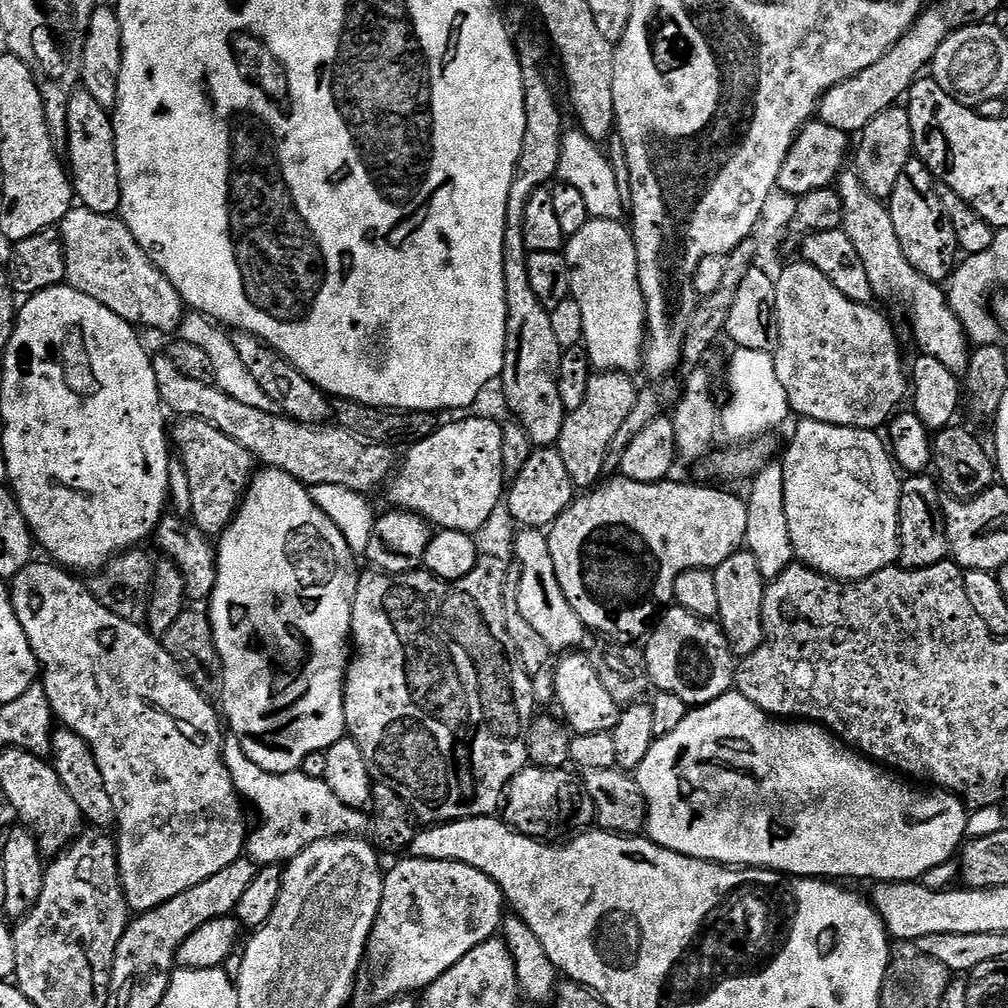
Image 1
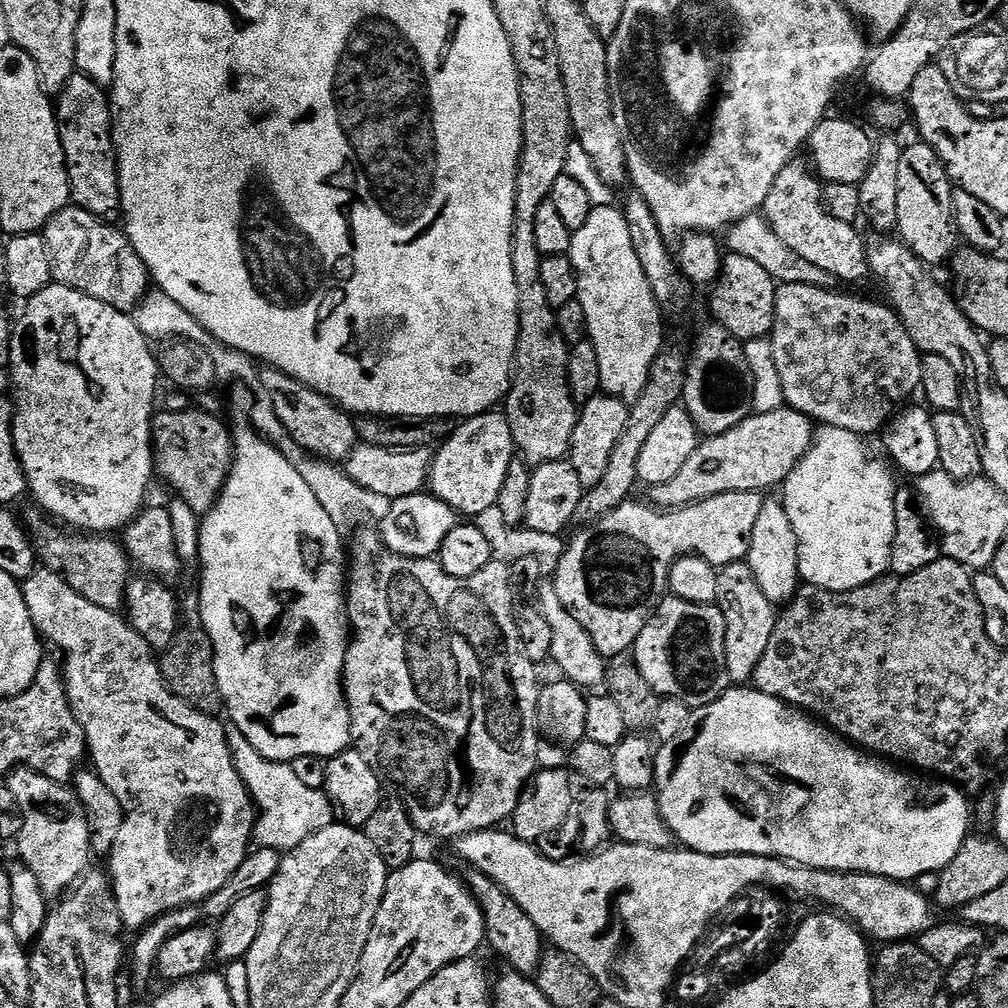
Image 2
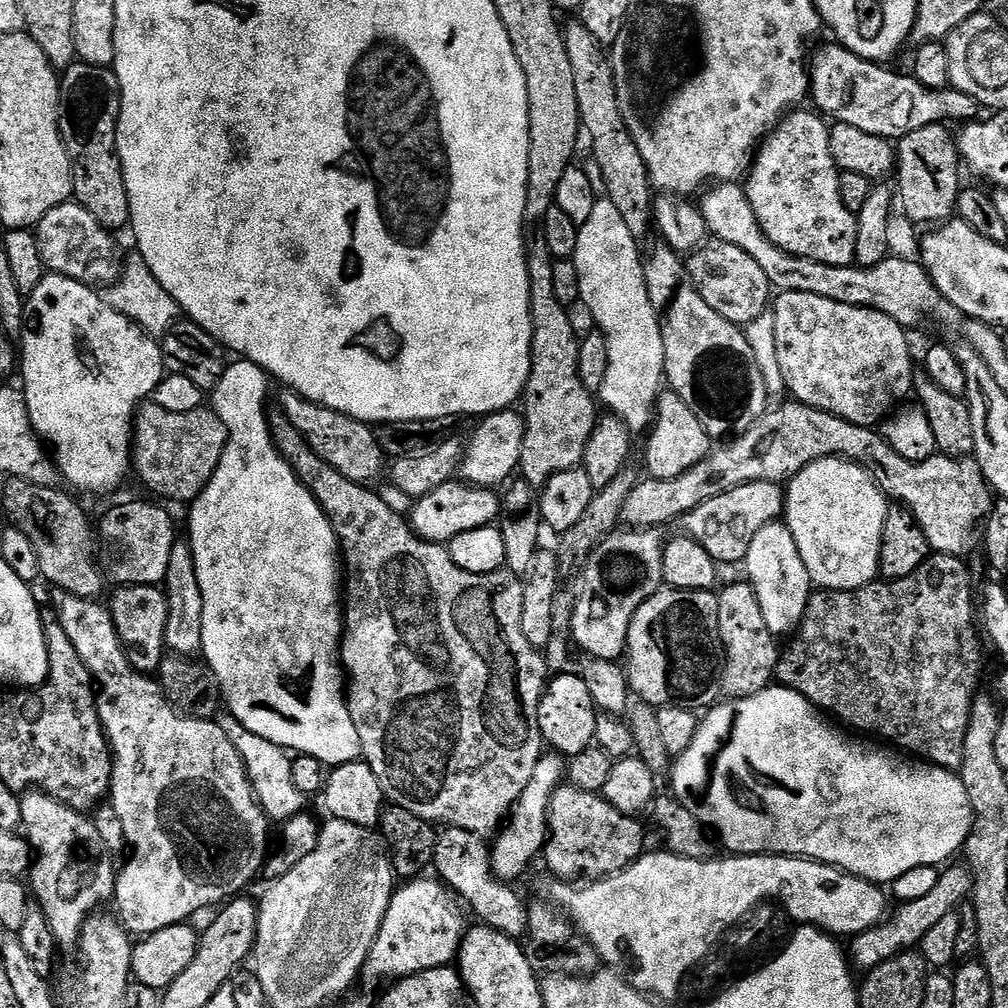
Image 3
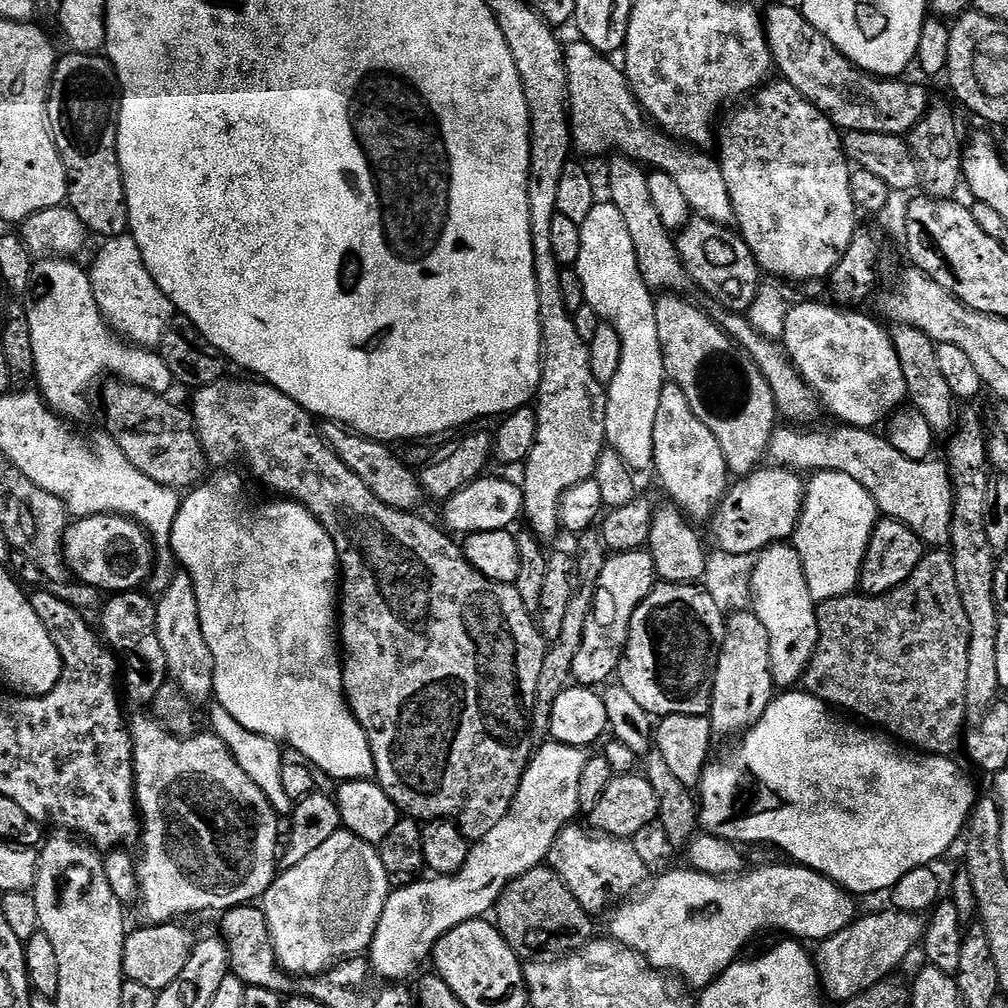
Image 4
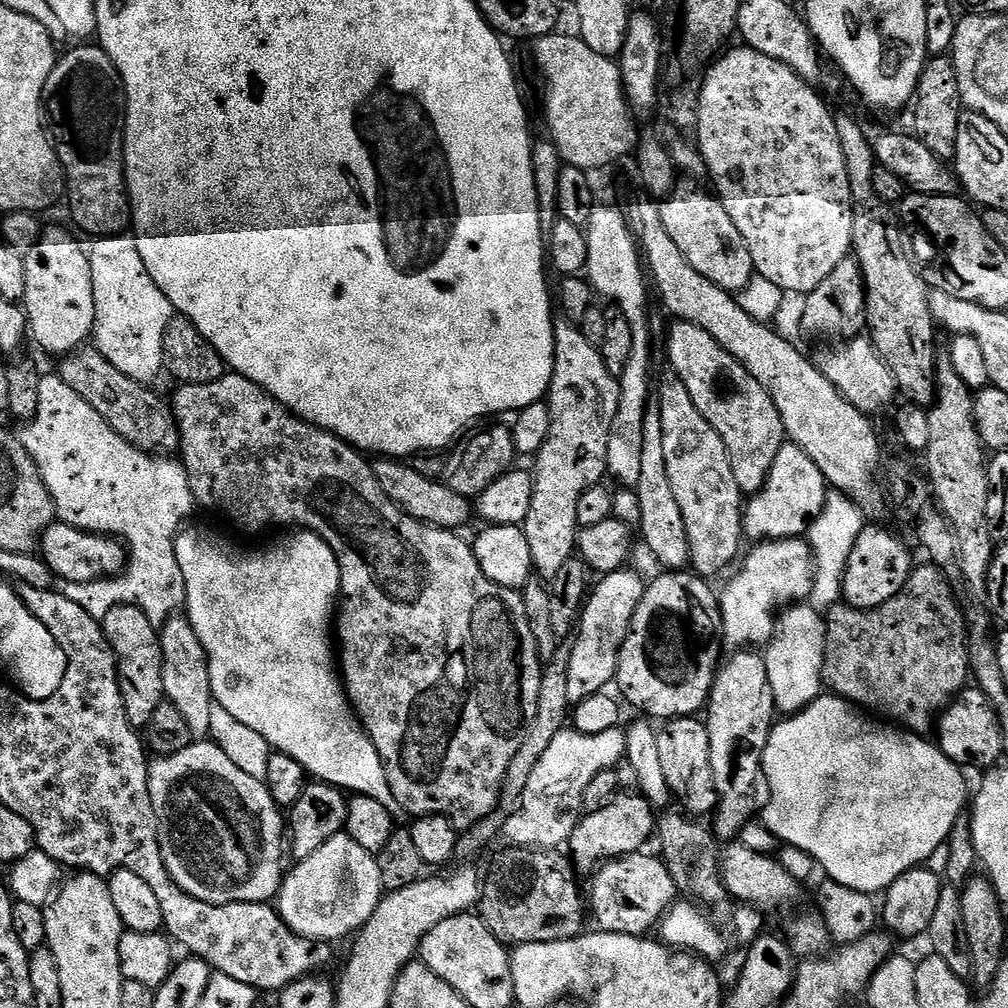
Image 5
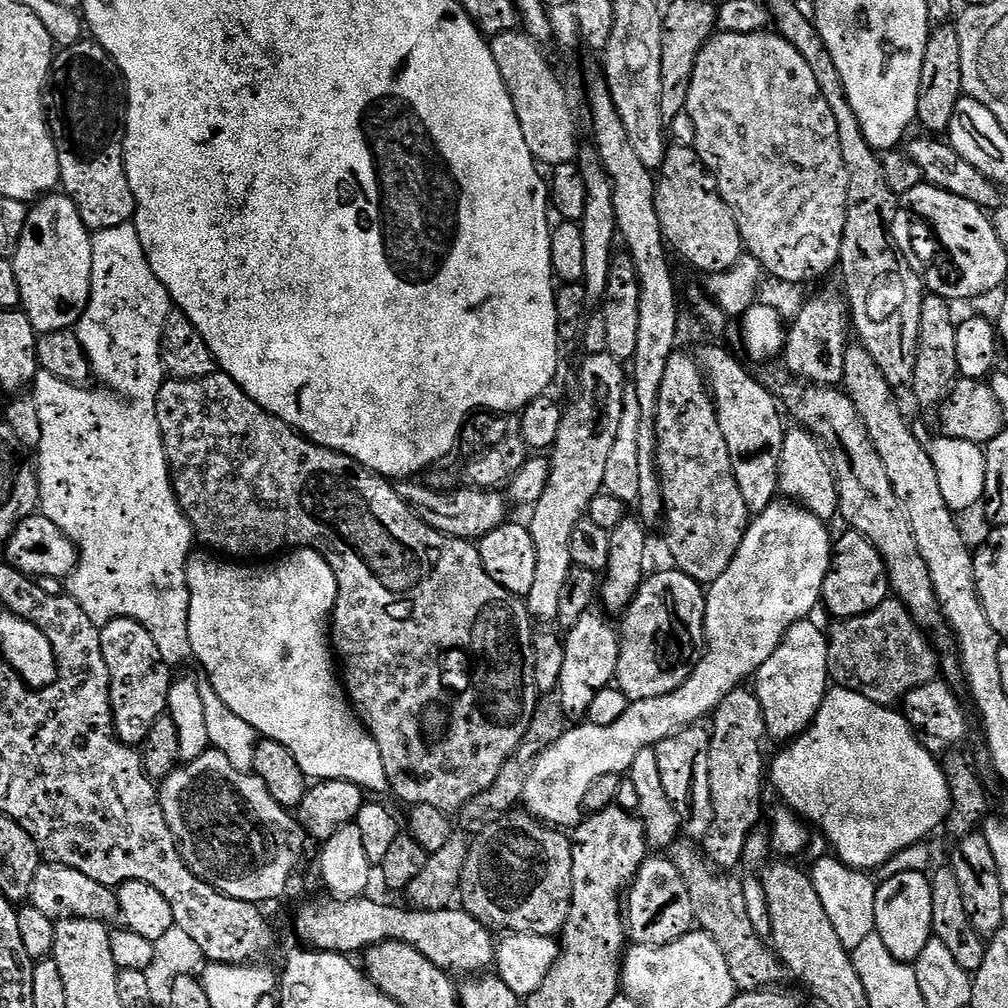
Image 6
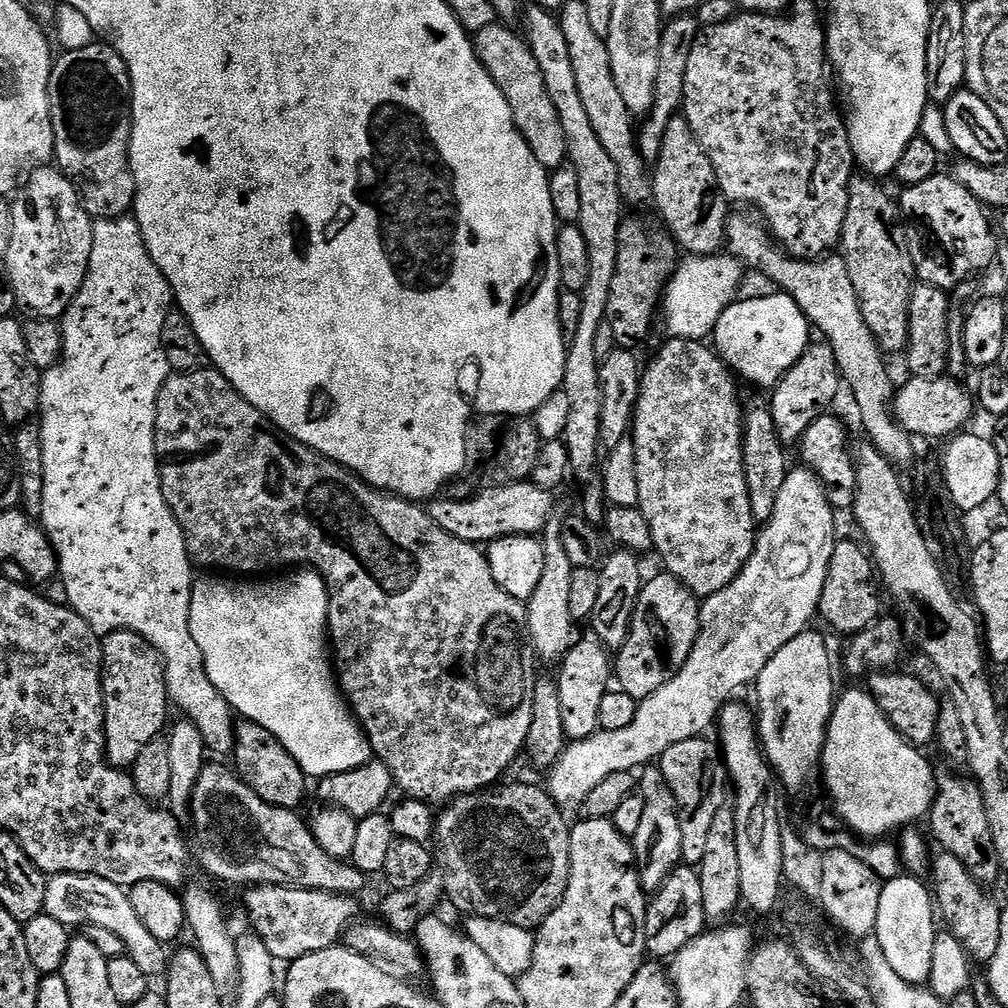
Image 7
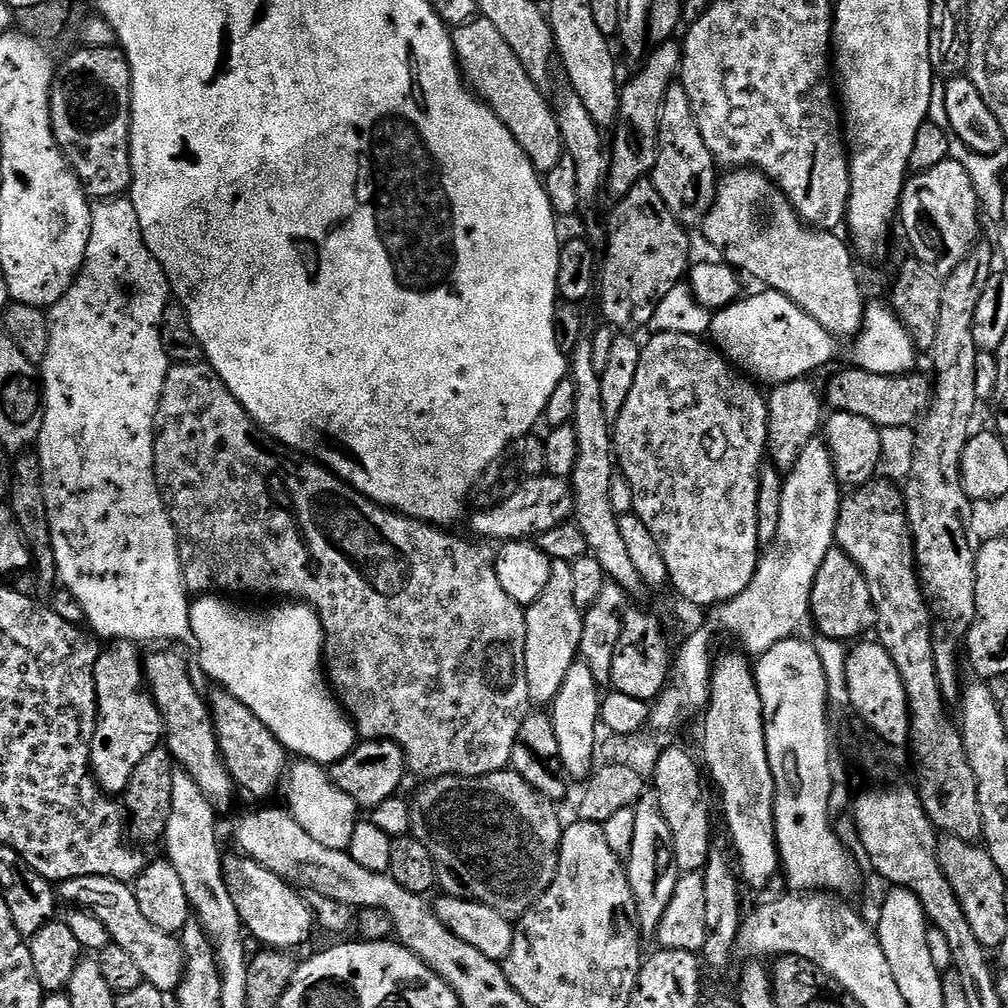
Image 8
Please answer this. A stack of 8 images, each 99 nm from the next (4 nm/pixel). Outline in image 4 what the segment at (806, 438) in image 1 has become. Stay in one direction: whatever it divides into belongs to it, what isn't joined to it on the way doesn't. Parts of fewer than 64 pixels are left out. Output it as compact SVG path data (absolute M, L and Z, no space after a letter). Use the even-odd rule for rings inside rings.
M817 472L807 481L794 547L802 558L806 586L816 601L851 596L857 591L862 562L877 519L874 498L866 486L862 486L862 482L854 482L850 474Z

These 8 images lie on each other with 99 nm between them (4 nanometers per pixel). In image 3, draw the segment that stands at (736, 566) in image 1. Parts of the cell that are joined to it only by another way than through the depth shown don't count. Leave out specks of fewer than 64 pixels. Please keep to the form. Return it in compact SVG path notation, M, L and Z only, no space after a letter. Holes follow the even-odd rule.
M728 584L719 589L716 601L722 645L722 671L718 684L725 697L741 700L758 694L773 683L781 649L776 648L777 637L772 635L770 626L766 626L766 618L762 618L762 606L758 606L751 584Z

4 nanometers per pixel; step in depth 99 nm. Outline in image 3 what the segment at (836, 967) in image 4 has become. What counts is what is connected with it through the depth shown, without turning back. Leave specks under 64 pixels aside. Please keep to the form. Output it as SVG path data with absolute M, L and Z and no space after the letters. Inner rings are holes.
M953 863L953 868L945 867L940 872L938 882L935 883L935 887L927 893L926 897L918 898L917 900L910 901L908 903L901 903L900 909L893 911L881 924L876 924L870 930L866 930L860 936L851 937L850 944L852 944L852 952L850 948L850 960L857 969L861 968L861 973L867 974L872 969L882 966L882 962L890 962L890 958L894 958L898 954L903 952L911 952L922 942L922 938L926 938L926 933L934 927L936 923L942 918L946 918L946 914L957 911L960 905L965 903L972 895L972 873L968 871L967 867L963 863Z

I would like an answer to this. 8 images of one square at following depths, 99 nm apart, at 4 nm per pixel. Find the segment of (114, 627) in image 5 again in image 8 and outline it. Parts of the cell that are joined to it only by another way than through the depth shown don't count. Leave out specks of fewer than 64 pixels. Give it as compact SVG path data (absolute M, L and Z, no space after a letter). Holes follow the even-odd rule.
M131 640L105 643L94 666L96 683L96 729L92 739L92 774L101 790L122 794L128 788L130 774L150 750L161 747L166 736L164 719L148 690L144 678L142 652Z

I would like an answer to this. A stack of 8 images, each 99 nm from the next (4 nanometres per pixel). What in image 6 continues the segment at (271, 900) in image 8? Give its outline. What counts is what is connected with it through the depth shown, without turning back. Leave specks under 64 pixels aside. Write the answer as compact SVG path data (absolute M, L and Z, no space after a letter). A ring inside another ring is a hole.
M327 898L308 900L300 907L296 916L296 932L309 949L317 952L341 954L363 953L387 940L400 940L414 946L418 954L430 958L434 966L449 974L480 974L493 967L496 944L491 931L475 920L469 912L451 906L433 912L391 908L369 898ZM408 911L408 912L407 912ZM492 936L493 940L492 940Z

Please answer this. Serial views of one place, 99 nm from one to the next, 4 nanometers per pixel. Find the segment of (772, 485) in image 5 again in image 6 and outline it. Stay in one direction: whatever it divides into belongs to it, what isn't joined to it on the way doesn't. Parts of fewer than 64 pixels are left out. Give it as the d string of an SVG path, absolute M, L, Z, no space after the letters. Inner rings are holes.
M799 426L785 431L782 446L782 462L780 463L780 492L789 501L799 502L810 509L820 520L832 522L837 519L840 510L840 489L836 485L836 474L826 455L826 449L821 441Z

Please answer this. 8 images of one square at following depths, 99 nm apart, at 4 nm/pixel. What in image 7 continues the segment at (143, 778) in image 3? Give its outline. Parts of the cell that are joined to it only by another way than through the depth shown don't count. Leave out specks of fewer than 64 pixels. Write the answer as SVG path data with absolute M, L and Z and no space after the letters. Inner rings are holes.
M212 762L205 763L190 801L192 824L196 827L194 852L200 855L200 864L210 875L228 884L291 885L293 888L309 888L315 892L333 892L339 896L355 897L356 892L363 890L365 873L359 872L348 860L336 860L326 854L326 850L318 846L311 827L307 823L303 824L293 809L267 804L258 798L258 794L254 794L254 790L250 790L246 781L240 779L231 767L228 768Z

